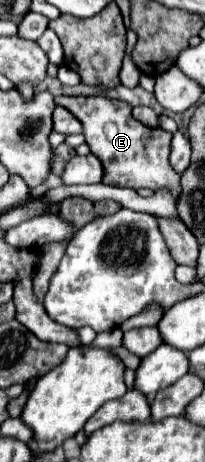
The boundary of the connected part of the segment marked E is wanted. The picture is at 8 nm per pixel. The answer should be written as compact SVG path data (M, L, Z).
M58 96L54 98L58 106L70 110L84 126L84 136L90 152L100 158L104 166L102 184L122 186L122 188L166 188L174 200L180 198L180 176L172 172L170 150L172 134L162 128L148 128L132 116L132 106L122 100L112 100L106 96Z

